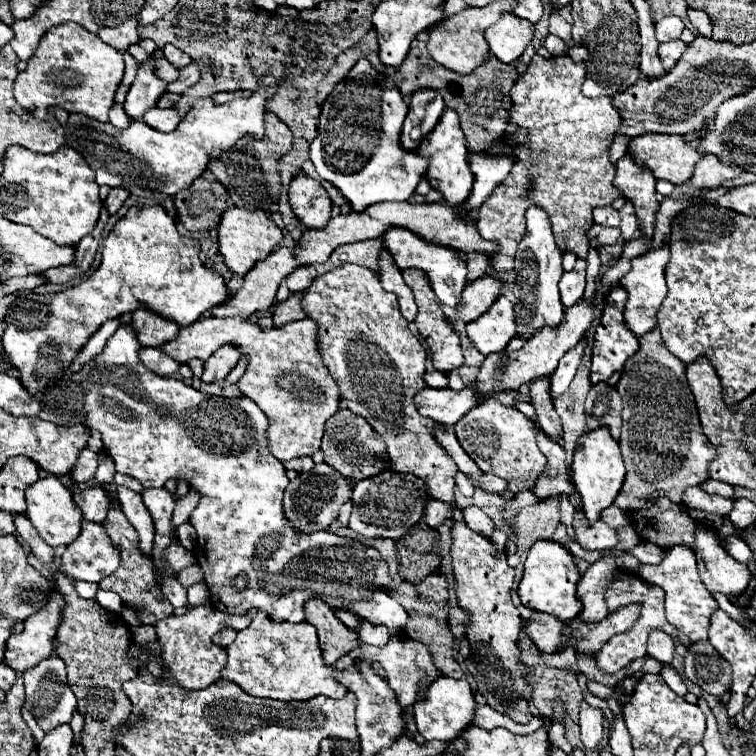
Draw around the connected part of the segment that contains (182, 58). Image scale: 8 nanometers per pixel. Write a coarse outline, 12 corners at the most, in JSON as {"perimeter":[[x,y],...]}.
{"perimeter":[[171,45],[163,53],[179,69],[191,63],[191,57]]}

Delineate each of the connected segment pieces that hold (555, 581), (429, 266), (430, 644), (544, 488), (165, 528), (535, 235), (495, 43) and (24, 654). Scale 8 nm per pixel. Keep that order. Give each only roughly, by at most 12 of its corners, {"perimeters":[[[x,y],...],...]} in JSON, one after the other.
{"perimeters":[[[537,541],[523,605],[567,623],[583,609],[581,573],[561,543]],[[407,229],[383,245],[399,269],[423,269],[439,301],[459,307],[467,269]],[[447,577],[403,581],[391,597],[409,613],[401,635],[421,641],[443,675],[453,657]],[[539,431],[547,467],[531,491],[541,499],[575,495],[563,447]],[[143,489],[143,501],[155,521],[153,561],[157,569],[171,543],[173,495]],[[541,207],[515,255],[517,335],[559,325],[563,251]],[[505,13],[485,31],[495,57],[513,63],[533,39],[527,19]],[[63,597],[47,607],[9,637],[3,663],[23,673],[51,657]]]}

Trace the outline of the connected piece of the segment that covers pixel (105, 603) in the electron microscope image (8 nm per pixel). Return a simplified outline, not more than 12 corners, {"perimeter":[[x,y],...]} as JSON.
{"perimeter":[[99,589],[95,599],[106,610],[120,613],[116,593]]}

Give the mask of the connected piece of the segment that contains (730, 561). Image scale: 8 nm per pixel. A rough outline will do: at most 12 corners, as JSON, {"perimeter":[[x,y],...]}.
{"perimeter":[[697,529],[695,555],[703,585],[737,599],[751,579],[719,535]]}

